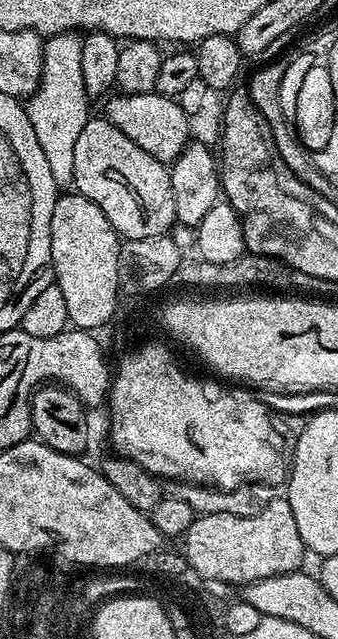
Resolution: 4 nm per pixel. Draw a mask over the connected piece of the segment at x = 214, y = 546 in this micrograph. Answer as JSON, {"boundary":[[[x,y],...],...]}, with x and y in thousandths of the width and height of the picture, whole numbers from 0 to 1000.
{"boundary":[[[820,779],[772,804],[749,804],[749,811],[701,811],[689,804],[580,806],[577,815],[538,840],[538,867],[550,872],[556,890],[612,908],[639,908],[648,914],[698,914],[716,917],[746,914],[772,905],[808,905],[820,898],[855,898],[888,894],[885,883],[902,872],[902,859],[891,848],[891,836],[879,836],[879,811],[867,811],[867,798],[843,779]]]}

